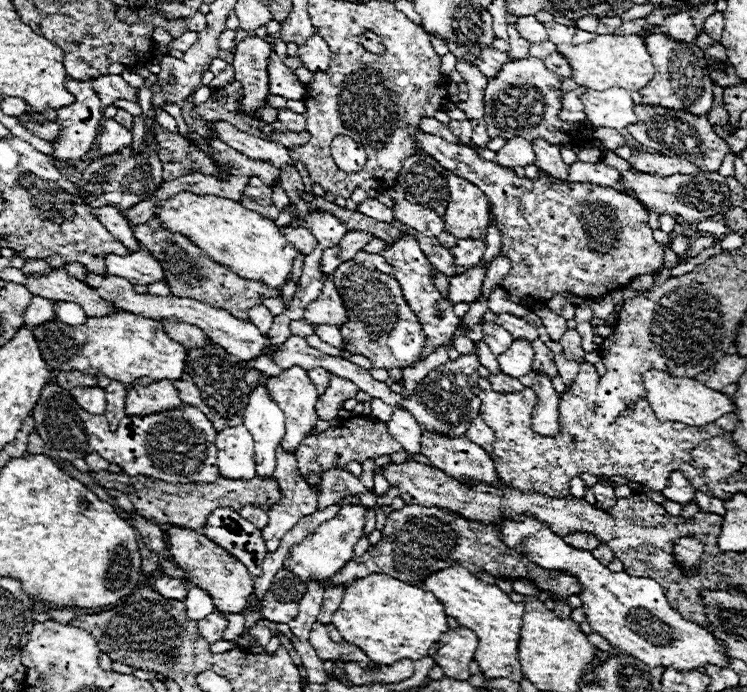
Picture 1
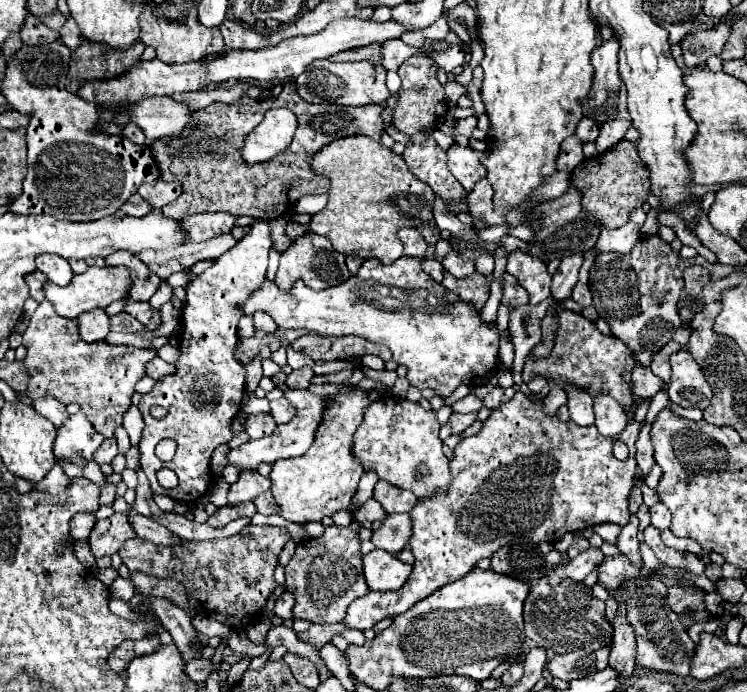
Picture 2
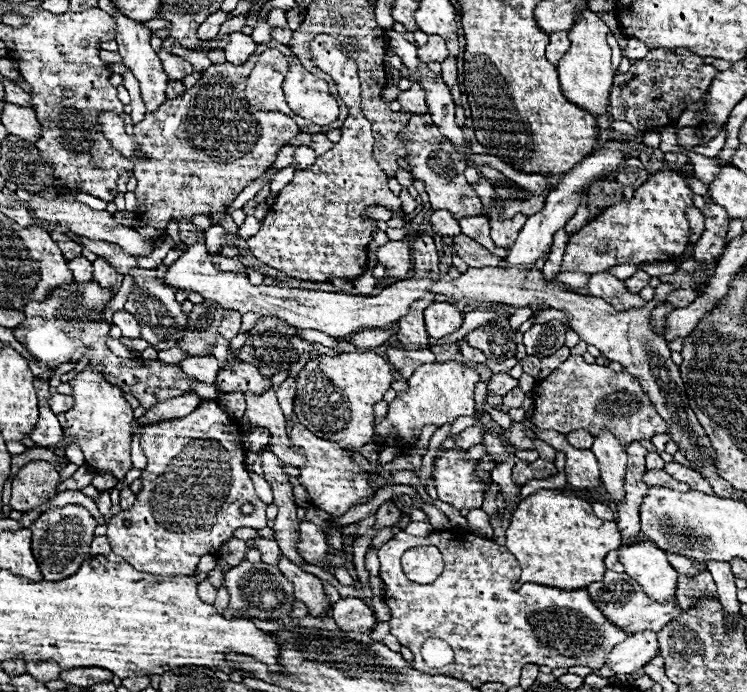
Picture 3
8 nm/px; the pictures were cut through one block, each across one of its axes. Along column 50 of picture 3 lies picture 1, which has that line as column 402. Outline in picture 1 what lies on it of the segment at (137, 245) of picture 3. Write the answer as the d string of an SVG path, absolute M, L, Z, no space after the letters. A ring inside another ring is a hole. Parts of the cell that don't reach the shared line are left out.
M408 200L394 202L394 218L424 236L438 236L444 230L444 220L436 216L434 210L420 204L410 204Z

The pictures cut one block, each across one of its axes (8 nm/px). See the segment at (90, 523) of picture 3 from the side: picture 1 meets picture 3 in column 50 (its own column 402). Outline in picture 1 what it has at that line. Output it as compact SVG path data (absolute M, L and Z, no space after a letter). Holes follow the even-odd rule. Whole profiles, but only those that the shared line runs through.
M408 504L402 510L390 512L390 516L386 518L386 526L382 528L382 540L370 546L370 550L364 552L362 556L350 560L344 568L340 568L340 572L336 572L336 576L330 576L330 584L354 582L356 578L366 578L368 574L390 574L396 580L418 586L432 572L456 564L460 564L472 574L486 572L494 578L528 580L538 590L546 590L558 596L560 600L582 592L578 578L560 570L544 570L536 566L532 560L528 560L524 554L516 552L514 548L508 548L502 542L498 528L494 524L470 522L446 508L436 508L436 506L426 508L418 504Z

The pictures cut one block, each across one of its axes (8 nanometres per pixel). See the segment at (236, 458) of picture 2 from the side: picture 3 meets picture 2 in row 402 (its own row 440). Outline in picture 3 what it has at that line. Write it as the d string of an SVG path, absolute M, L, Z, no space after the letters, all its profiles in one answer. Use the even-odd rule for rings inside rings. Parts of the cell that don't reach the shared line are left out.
M294 424L290 432L290 440L306 454L308 462L304 468L300 468L300 484L308 490L310 500L316 508L332 514L332 516L342 516L346 514L354 504L360 500L368 498L374 490L366 482L366 472L352 462L352 454L346 454L336 442L318 438L312 434L306 426Z

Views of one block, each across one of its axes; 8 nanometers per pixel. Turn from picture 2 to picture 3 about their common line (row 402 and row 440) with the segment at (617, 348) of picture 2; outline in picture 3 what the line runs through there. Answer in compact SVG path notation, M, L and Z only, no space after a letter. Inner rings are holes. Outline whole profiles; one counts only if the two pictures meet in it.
M570 356L544 382L534 386L534 416L530 418L542 430L556 430L568 434L586 428L596 436L606 426L620 444L634 440L650 440L654 434L668 434L668 424L652 408L646 392L636 376L628 372L614 372L606 366L588 364L582 356Z

